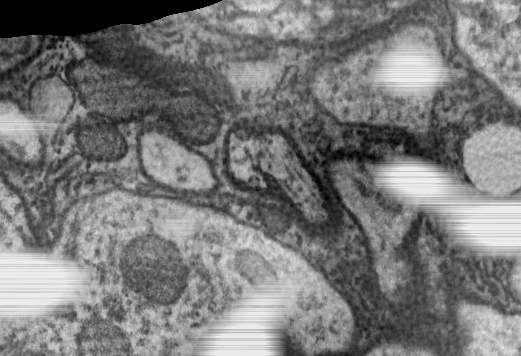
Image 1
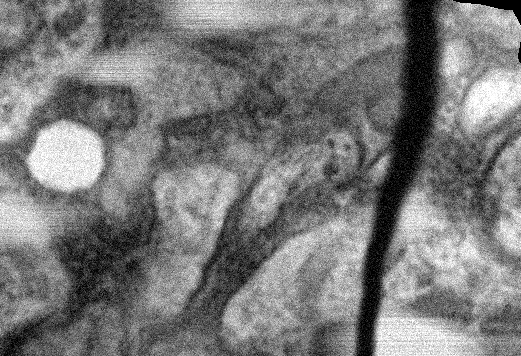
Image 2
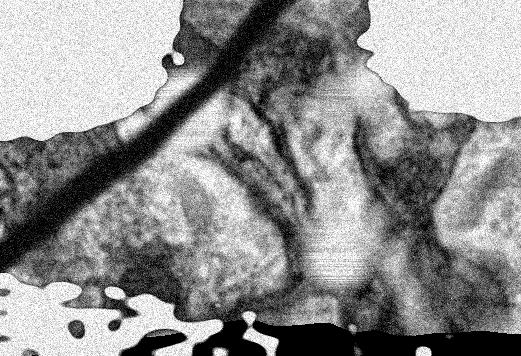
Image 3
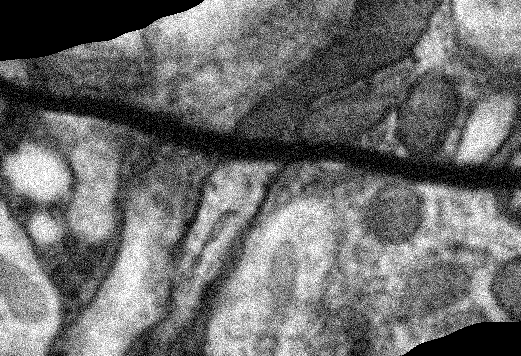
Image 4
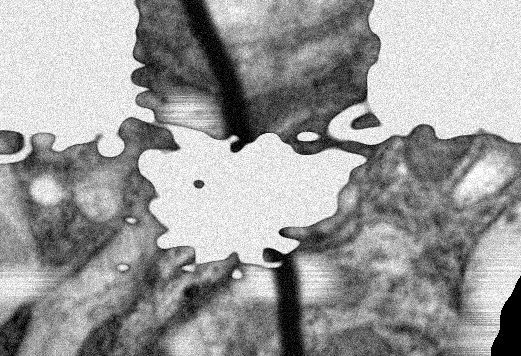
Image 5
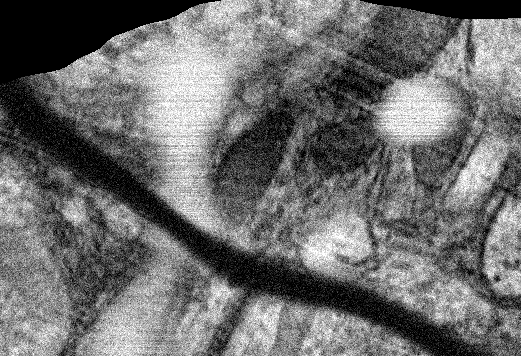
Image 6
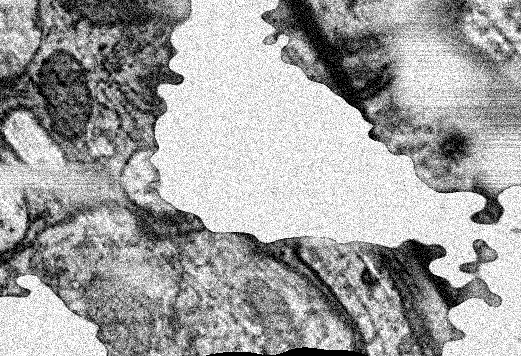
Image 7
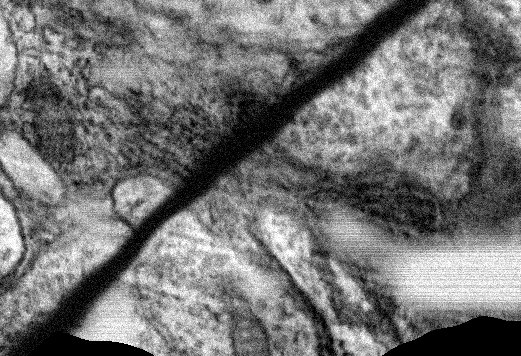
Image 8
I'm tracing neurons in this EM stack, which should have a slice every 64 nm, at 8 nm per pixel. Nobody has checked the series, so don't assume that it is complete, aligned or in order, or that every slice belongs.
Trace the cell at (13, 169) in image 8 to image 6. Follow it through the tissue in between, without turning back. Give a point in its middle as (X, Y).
(486, 162)

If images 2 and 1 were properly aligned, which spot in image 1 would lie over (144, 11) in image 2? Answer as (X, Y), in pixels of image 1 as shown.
(415, 17)

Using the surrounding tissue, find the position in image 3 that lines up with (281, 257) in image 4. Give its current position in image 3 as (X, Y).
(200, 202)

